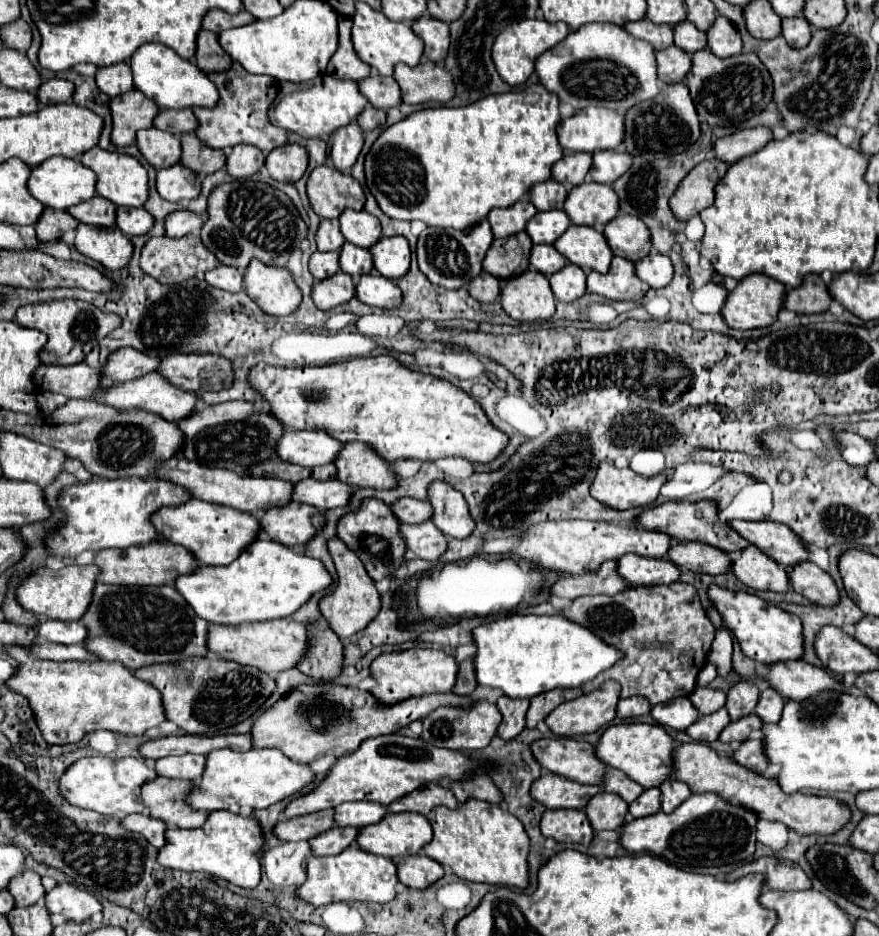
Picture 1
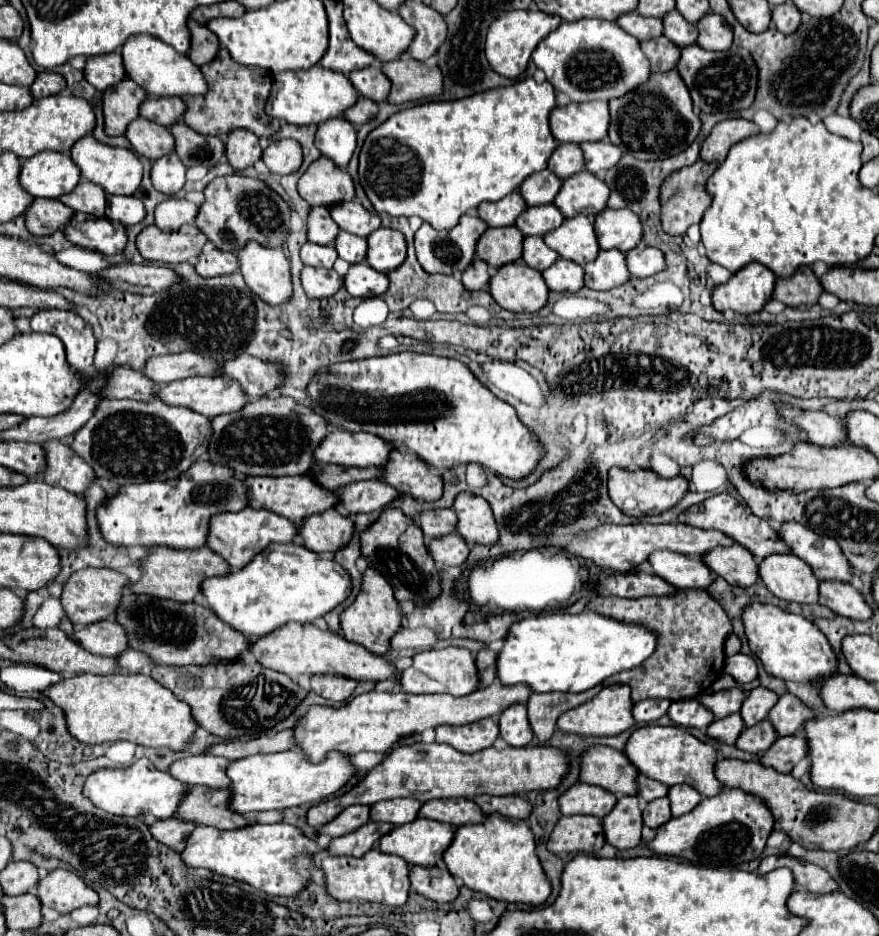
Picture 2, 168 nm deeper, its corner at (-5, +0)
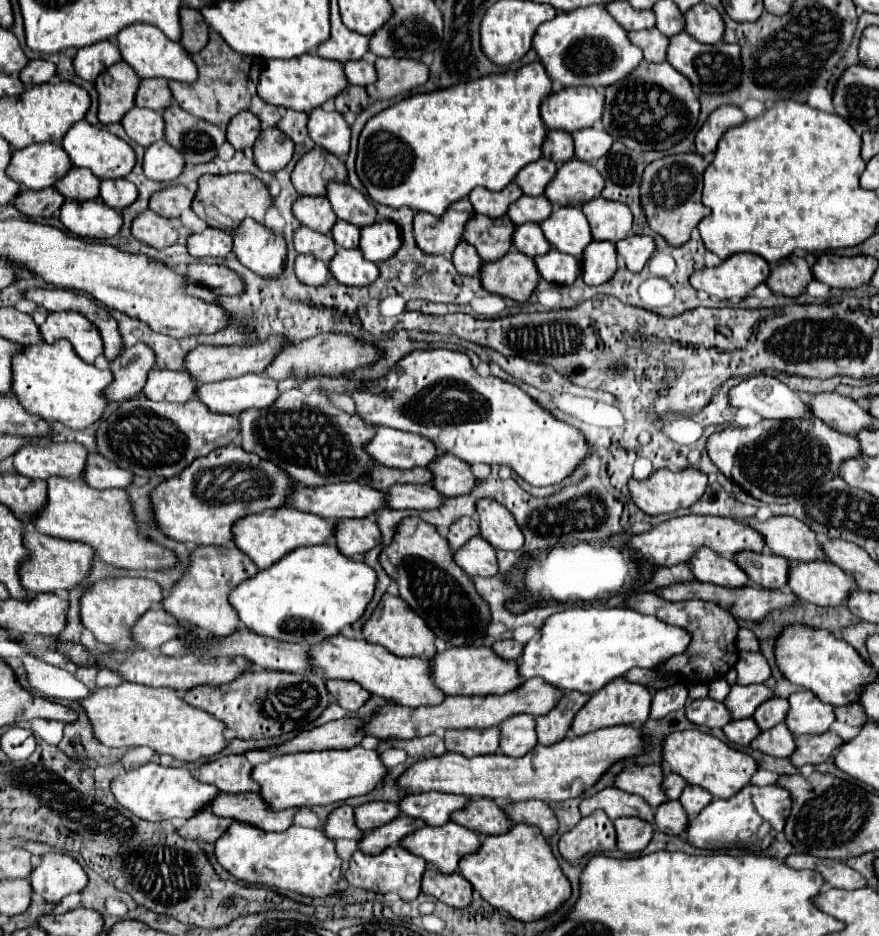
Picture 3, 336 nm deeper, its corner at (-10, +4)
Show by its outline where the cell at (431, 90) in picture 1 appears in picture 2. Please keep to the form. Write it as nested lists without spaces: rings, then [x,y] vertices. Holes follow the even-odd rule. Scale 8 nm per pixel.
[[[401,57],[391,63],[385,63],[381,71],[393,83],[389,103],[409,103],[439,97],[443,93],[443,75],[439,67],[427,67],[425,63]]]

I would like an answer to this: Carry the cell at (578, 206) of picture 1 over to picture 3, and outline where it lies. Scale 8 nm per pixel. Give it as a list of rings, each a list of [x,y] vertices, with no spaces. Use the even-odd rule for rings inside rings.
[[[570,159],[558,167],[552,183],[548,183],[548,187],[544,189],[544,195],[550,203],[568,207],[600,197],[602,189],[604,179],[592,163]]]

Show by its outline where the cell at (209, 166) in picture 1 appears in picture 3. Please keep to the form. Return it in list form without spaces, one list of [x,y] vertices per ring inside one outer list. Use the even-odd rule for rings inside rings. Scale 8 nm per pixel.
[[[172,103],[172,107],[166,107],[162,111],[162,117],[164,117],[164,139],[184,155],[184,161],[186,163],[206,163],[206,161],[212,161],[216,157],[216,151],[218,147],[226,141],[226,131],[218,125],[212,125],[204,119],[198,119],[194,115],[190,115],[188,111],[184,111],[178,103]]]

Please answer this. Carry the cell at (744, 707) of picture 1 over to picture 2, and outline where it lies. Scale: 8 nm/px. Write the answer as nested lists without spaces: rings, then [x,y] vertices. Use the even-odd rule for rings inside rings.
[[[765,687],[751,689],[741,705],[741,711],[739,711],[745,721],[745,727],[751,727],[751,725],[763,721],[767,717],[767,711],[775,705],[777,699],[779,699],[777,693],[765,689]]]

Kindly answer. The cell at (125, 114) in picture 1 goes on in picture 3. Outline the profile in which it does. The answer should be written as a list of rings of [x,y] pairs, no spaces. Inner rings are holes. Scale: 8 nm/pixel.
[[[124,61],[104,69],[96,79],[98,119],[104,125],[118,123],[124,117],[124,113],[134,107],[134,95],[138,85],[140,77]]]

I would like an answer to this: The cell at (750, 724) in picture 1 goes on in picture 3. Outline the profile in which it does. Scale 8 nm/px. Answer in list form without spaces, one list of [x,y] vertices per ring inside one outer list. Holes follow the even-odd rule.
[[[780,723],[772,731],[762,731],[756,737],[756,741],[752,741],[750,747],[756,751],[768,753],[772,757],[788,759],[796,751],[796,741],[794,741],[794,735],[788,731],[788,727],[784,727],[784,723]]]

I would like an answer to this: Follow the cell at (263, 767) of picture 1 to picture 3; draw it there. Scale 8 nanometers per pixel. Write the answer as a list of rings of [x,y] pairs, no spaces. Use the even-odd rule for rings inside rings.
[[[362,745],[352,749],[332,749],[332,751],[316,751],[316,753],[288,753],[276,755],[268,763],[256,765],[252,771],[252,779],[260,783],[260,795],[272,803],[276,809],[288,807],[316,807],[330,805],[350,797],[368,795],[376,787],[384,783],[388,775],[386,765],[382,763],[378,751],[364,749]]]

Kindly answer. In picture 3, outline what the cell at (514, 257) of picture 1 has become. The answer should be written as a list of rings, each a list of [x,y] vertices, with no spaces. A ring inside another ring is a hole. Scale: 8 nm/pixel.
[[[474,215],[462,233],[462,239],[470,243],[482,261],[496,261],[512,247],[514,223],[508,217],[490,219],[486,215]]]

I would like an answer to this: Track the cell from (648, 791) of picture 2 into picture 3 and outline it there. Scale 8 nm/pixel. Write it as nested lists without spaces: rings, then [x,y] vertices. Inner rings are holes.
[[[666,773],[666,779],[664,779],[664,791],[668,795],[668,799],[678,799],[682,789],[686,787],[688,783],[678,775],[678,773]]]

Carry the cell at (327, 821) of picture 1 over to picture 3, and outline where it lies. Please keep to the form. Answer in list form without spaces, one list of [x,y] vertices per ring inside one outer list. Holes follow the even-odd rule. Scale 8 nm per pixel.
[[[370,801],[356,809],[356,825],[362,831],[372,831],[376,827],[382,827],[396,819],[400,815],[398,803],[386,803],[386,801]]]

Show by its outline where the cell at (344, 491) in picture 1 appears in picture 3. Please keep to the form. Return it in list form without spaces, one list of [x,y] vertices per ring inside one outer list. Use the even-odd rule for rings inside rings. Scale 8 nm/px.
[[[408,485],[408,487],[390,487],[388,495],[392,495],[392,509],[416,509],[416,511],[432,511],[444,505],[446,497],[434,489],[432,485]]]

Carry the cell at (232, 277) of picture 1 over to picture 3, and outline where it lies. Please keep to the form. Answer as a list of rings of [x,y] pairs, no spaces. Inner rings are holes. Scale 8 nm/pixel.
[[[206,227],[200,233],[192,233],[186,247],[194,257],[226,257],[232,251],[232,235],[230,231]]]

